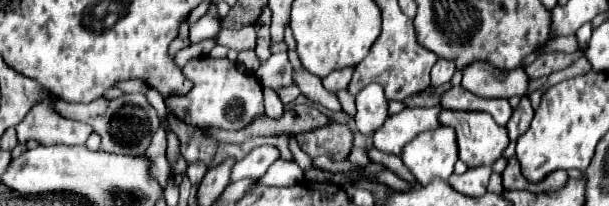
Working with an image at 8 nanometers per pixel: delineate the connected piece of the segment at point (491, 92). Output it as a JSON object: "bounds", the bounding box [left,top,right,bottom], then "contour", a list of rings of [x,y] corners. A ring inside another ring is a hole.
{"bounds":[463,63,527,99],"contour":[[[473,63],[469,67],[463,69],[463,87],[471,93],[475,93],[477,97],[485,97],[485,99],[511,99],[511,97],[523,97],[527,91],[527,75],[523,69],[517,71],[497,71],[493,65],[489,63]]]}

